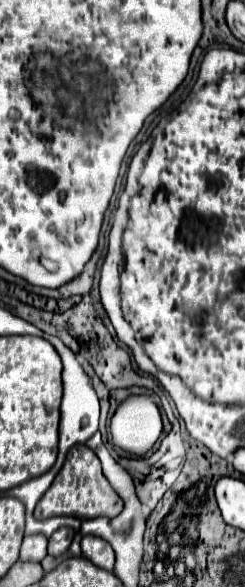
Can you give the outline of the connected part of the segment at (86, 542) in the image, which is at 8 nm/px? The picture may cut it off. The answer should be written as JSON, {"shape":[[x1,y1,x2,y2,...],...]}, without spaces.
{"shape":[[84,536,82,538,82,554,96,566,104,568,104,570,112,570,114,568,114,550,112,546,98,538,98,536]]}

